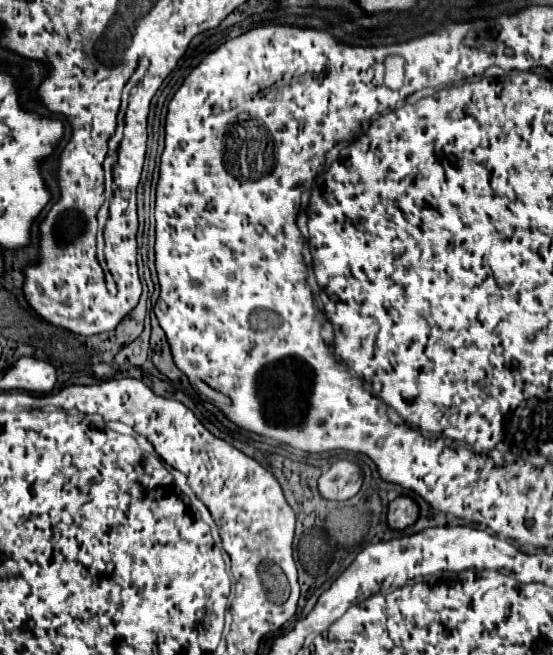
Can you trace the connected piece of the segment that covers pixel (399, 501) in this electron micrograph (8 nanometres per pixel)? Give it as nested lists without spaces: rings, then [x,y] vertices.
[[[396,497],[390,505],[388,505],[388,513],[386,513],[386,521],[388,527],[394,531],[404,531],[406,527],[410,527],[414,521],[418,519],[418,505],[408,499],[408,497]]]

